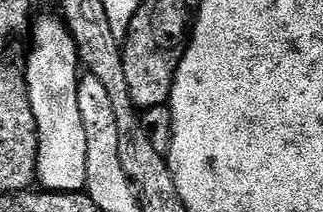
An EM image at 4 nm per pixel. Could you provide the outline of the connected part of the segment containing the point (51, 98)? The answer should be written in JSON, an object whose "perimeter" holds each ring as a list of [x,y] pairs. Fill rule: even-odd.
{"perimeter":[[[35,16],[29,30],[30,58],[24,64],[28,103],[32,103],[32,115],[36,115],[38,128],[38,176],[37,184],[51,193],[80,193],[85,190],[88,175],[88,139],[84,135],[84,122],[80,116],[78,100],[78,82],[80,80],[80,62],[76,43],[68,31],[61,16]]]}

